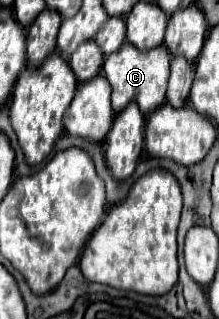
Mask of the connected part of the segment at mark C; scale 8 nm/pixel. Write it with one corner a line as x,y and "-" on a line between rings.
124,42
120,50
104,60
104,76
112,84
112,108
120,112
130,100
134,100
144,114
156,110
166,100
166,86
170,76
170,52
164,46
140,52
134,44

